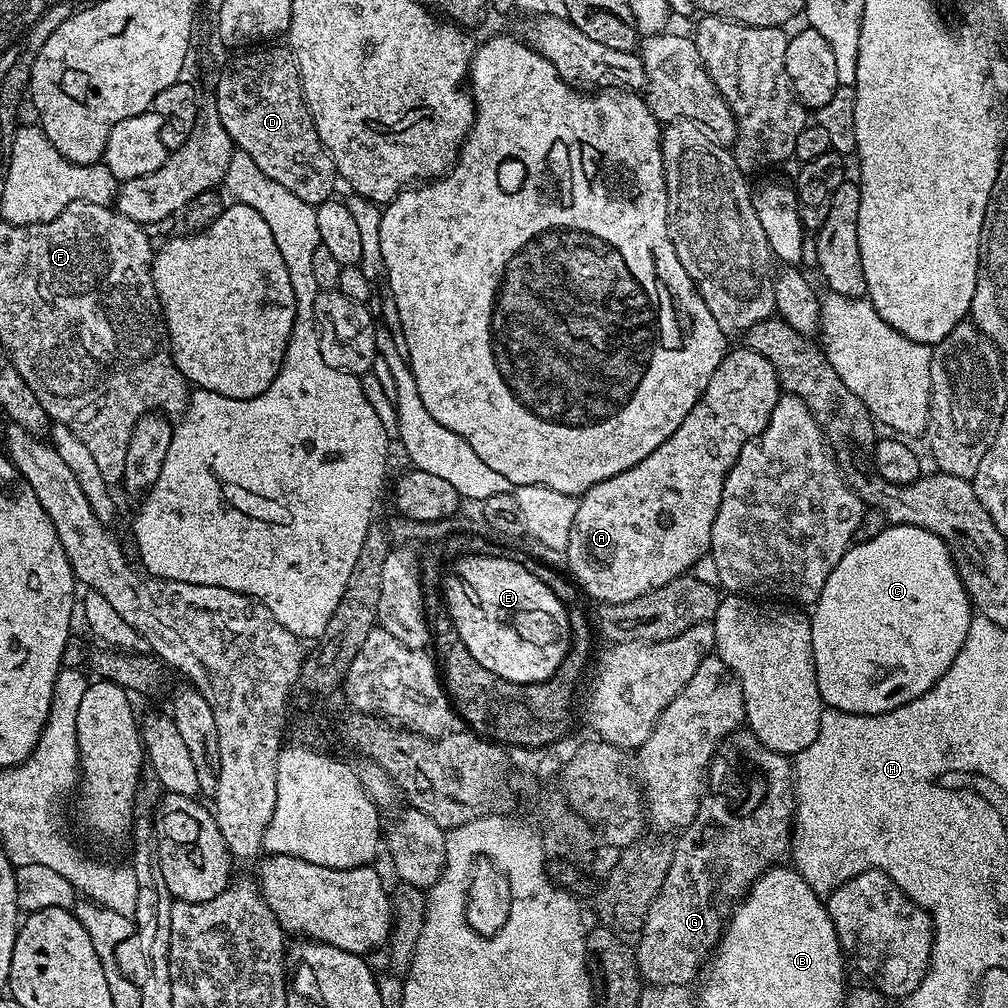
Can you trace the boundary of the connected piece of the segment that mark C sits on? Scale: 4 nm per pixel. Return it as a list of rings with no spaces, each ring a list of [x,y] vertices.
[[[918,526],[888,532],[887,535],[880,536],[879,539],[872,541],[872,543],[868,541],[862,542],[861,544],[853,543],[848,552],[842,554],[838,566],[834,566],[834,570],[830,570],[830,578],[826,578],[826,586],[822,586],[822,590],[816,596],[814,607],[816,607],[816,609],[810,612],[810,619],[812,621],[810,642],[812,643],[812,661],[814,662],[814,670],[816,671],[816,681],[818,682],[818,690],[820,691],[820,699],[827,707],[837,708],[838,710],[849,712],[850,714],[862,714],[863,716],[877,716],[878,714],[886,714],[890,710],[898,710],[898,706],[906,706],[906,702],[914,702],[914,698],[918,698],[922,694],[926,694],[930,691],[938,682],[938,678],[942,678],[942,674],[946,674],[946,670],[950,670],[950,662],[954,662],[954,658],[958,658],[958,650],[962,650],[962,642],[966,642],[966,634],[970,630],[970,622],[974,615],[972,602],[968,599],[966,590],[962,586],[962,578],[954,566],[952,555],[948,553],[947,546],[942,542],[942,538],[938,538],[934,534],[930,534]]]

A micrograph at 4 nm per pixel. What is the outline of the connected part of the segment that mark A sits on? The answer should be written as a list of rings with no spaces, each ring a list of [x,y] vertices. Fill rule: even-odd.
[[[739,346],[722,358],[718,370],[710,374],[706,390],[694,402],[694,410],[682,418],[682,426],[658,446],[642,462],[630,466],[606,482],[598,482],[578,499],[578,514],[574,514],[574,526],[570,526],[570,542],[566,549],[571,579],[585,597],[593,596],[600,604],[630,602],[630,598],[642,598],[666,582],[691,573],[692,567],[703,556],[709,555],[712,546],[714,518],[722,500],[726,474],[731,470],[742,446],[750,442],[770,422],[770,414],[782,395],[780,380],[774,366],[753,348]]]

